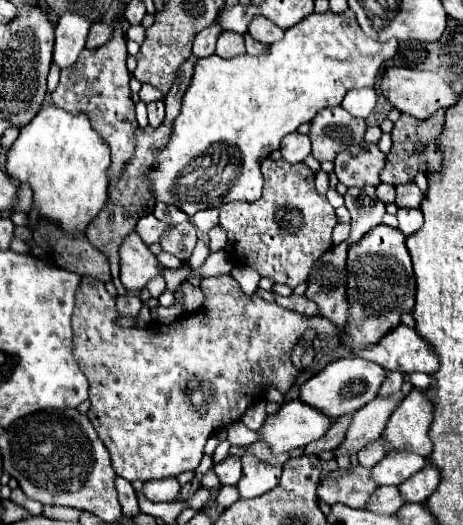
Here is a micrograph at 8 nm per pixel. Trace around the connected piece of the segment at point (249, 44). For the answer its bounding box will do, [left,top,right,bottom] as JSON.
[244,33,268,55]

